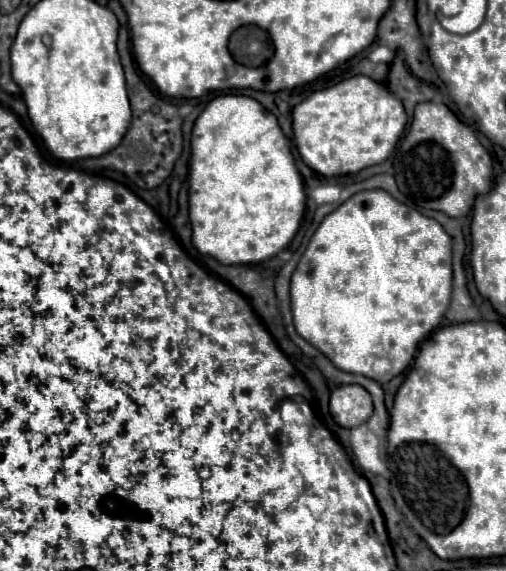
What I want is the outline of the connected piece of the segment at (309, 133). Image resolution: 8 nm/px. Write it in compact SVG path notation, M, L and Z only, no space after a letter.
M352 76L318 90L292 110L296 148L304 162L324 176L354 174L384 162L403 136L407 123L402 102L384 84L368 76Z

